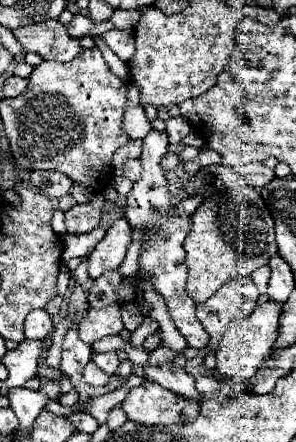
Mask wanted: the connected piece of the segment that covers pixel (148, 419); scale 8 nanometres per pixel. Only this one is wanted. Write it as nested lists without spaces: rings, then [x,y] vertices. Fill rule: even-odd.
[[[143,381],[139,387],[131,389],[121,407],[127,413],[127,419],[143,425],[189,423],[199,415],[197,401],[183,399],[151,381]]]

